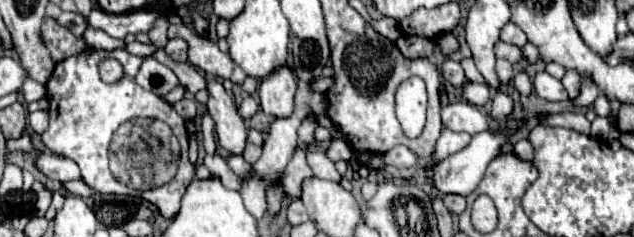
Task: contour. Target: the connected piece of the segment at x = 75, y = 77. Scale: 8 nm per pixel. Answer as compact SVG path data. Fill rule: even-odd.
M126 49L88 51L88 53L80 53L76 57L68 57L68 59L60 61L56 65L52 77L46 83L46 91L48 91L46 95L48 95L48 103L50 103L50 109L48 109L50 127L42 133L42 141L52 153L76 161L82 171L82 179L96 191L128 195L128 187L118 183L108 169L108 143L110 143L114 131L132 117L156 117L168 125L172 125L172 131L176 133L180 147L182 147L180 169L168 185L140 193L142 199L146 199L158 207L158 211L164 219L172 219L172 217L176 217L176 213L180 209L180 199L182 199L188 183L194 179L194 167L188 161L188 131L184 127L184 119L174 111L174 107L168 101L164 101L156 93L144 91L134 81L136 73L140 69L140 63L142 63L142 57L130 55ZM104 59L116 59L122 65L124 73L122 73L120 81L104 83L100 79L100 63Z

